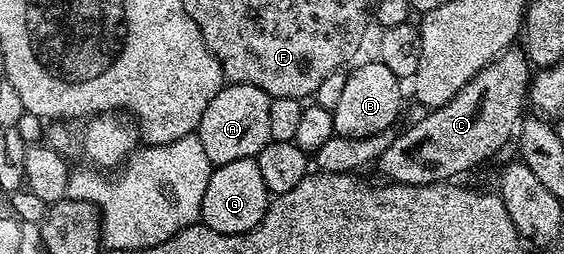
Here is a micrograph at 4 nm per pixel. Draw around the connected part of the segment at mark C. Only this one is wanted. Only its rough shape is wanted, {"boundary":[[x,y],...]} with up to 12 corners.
{"boundary":[[502,52],[375,168],[439,184],[514,139],[531,65]]}

